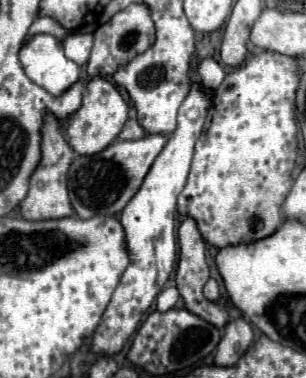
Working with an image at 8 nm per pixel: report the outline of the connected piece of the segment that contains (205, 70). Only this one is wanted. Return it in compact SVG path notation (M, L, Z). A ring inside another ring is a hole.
M204 59L200 63L200 67L198 67L198 73L200 73L200 81L206 87L212 87L212 89L216 89L222 83L224 75L226 75L222 65L218 61L214 61L214 59Z

